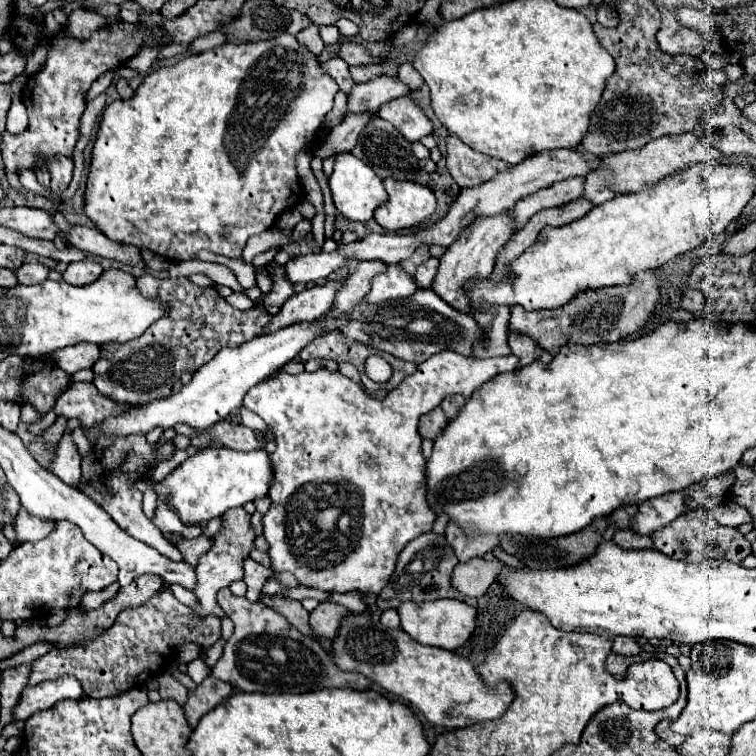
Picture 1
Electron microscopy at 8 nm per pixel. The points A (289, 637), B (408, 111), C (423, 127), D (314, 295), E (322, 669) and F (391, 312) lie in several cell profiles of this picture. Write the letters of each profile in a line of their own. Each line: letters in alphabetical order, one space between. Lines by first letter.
A E
B C
D
F

